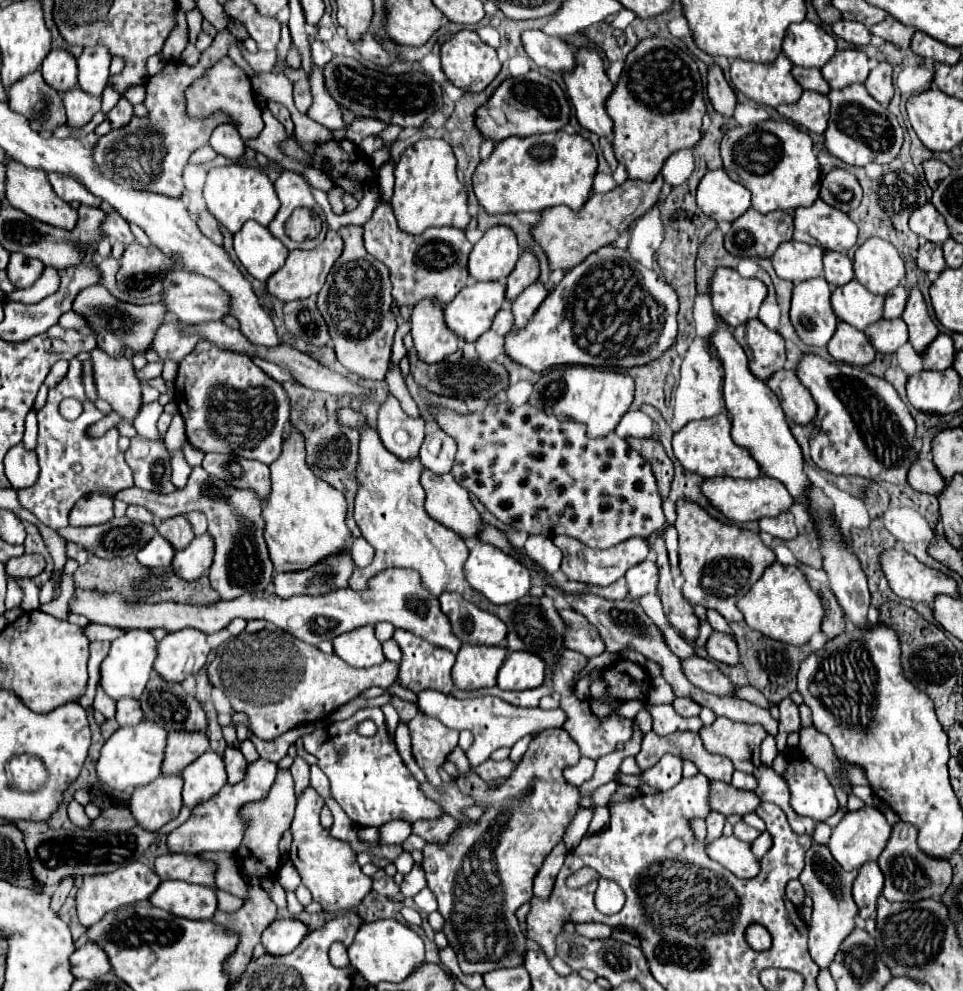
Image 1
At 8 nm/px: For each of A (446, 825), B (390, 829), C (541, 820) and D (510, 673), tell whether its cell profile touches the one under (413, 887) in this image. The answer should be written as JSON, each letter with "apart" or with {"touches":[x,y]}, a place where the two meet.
{"A":"apart","B":"apart","C":{"touches":[424,873]},"D":"apart"}

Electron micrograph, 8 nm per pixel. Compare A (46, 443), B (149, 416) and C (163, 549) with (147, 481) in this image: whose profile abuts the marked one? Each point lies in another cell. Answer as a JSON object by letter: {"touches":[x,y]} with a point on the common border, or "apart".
{"A":{"touches":[129,467]},"B":{"touches":[149,439]},"C":"apart"}

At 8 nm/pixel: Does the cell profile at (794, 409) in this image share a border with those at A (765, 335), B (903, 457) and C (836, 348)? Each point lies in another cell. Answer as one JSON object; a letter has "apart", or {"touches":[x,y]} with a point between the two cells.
{"A":{"touches":[773,374]},"B":{"touches":[810,394]},"C":"apart"}

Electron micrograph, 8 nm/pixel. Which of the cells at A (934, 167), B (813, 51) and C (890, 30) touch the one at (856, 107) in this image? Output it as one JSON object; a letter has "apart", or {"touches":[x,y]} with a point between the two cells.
{"A":"apart","B":"apart","C":"apart"}

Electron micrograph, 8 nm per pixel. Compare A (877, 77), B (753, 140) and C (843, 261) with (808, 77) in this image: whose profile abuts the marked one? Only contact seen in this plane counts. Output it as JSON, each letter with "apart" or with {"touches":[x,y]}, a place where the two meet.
{"A":"apart","B":"apart","C":"apart"}

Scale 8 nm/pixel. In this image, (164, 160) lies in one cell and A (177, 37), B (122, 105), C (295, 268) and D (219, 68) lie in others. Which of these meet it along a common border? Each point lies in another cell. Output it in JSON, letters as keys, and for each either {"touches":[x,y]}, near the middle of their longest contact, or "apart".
{"A":{"touches":[172,60]},"B":{"touches":[123,124]},"C":"apart","D":{"touches":[190,85]}}

